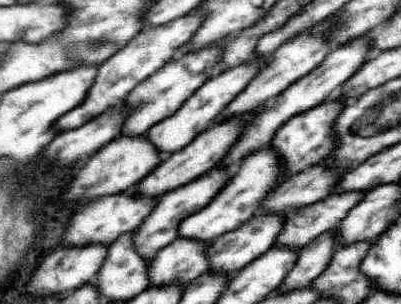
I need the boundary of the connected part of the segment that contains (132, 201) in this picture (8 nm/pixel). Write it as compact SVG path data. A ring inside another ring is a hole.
M128 189L120 195L100 197L98 201L92 201L90 205L86 205L82 213L72 217L70 229L64 235L66 245L86 245L90 244L90 241L98 241L98 243L109 245L123 233L134 231L152 213L159 201L158 196L146 197L134 195L134 193L136 193L136 190Z

